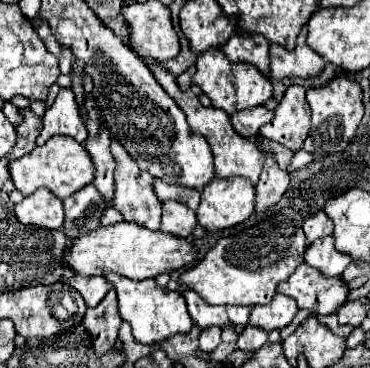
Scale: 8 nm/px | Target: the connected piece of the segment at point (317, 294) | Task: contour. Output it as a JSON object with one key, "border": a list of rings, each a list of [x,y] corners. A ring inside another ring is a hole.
{"border":[[[304,263],[296,267],[288,281],[280,283],[276,291],[292,297],[298,309],[308,309],[318,315],[336,313],[348,297],[348,287],[342,285],[340,277],[322,277],[316,269]]]}

